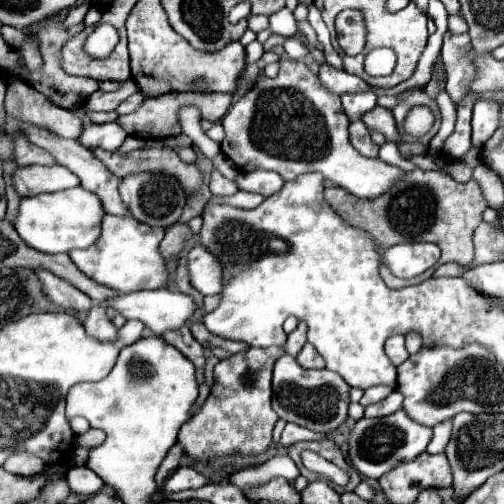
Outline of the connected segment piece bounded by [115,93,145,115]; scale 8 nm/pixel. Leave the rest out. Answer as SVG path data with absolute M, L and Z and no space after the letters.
M135 93L135 95L131 95L131 97L127 97L115 111L117 111L117 115L127 115L127 113L133 113L137 107L139 107L139 103L143 101L145 97L141 95L141 93Z

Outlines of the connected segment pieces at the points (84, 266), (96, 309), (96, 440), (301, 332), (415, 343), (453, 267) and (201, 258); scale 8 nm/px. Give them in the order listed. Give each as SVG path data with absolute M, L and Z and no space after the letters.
M103 215L99 239L83 251L69 251L69 257L83 275L87 275L89 279L97 281L103 287L113 289L115 293L159 289L169 281L169 273L165 271L165 261L157 251L157 245L163 239L163 235L165 235L163 229L153 229L149 225L143 225L133 217Z
M99 305L91 307L91 313L85 319L85 331L87 331L87 335L91 335L91 337L95 337L103 343L117 339L117 329L105 317L105 309L99 307Z
M89 429L85 435L75 435L75 445L81 445L81 447L91 449L91 447L99 447L103 443L103 439L105 439L103 431Z
M301 321L301 323L297 325L297 329L295 329L293 333L289 333L289 335L287 335L285 349L287 349L287 353L289 353L291 357L297 357L305 343L307 343L307 325Z
M409 331L409 333L405 335L405 345L407 345L407 351L409 351L409 353L417 353L417 351L421 349L421 345L423 345L421 335L419 335L417 331Z
M449 263L449 265L441 265L441 267L437 267L437 269L435 269L433 277L459 277L463 269L465 269L465 267L457 265L457 263Z
M195 245L187 255L187 271L191 285L201 295L217 295L221 291L221 265L201 245Z

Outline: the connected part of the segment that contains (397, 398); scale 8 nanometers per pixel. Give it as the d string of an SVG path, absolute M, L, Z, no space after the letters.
M393 393L387 399L371 405L371 407L365 407L365 417L385 417L385 415L391 415L397 409L401 409L401 403L403 403L403 395Z

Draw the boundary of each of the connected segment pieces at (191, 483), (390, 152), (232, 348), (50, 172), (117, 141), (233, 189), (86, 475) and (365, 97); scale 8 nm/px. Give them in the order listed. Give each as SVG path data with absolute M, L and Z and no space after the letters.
M179 467L169 479L166 480L164 484L164 491L167 493L170 492L179 492L187 489L198 489L211 483L209 477L205 477L203 473L197 473L195 469L191 467Z
M386 141L386 143L380 147L378 158L385 163L402 168L405 172L410 172L417 168L413 163L399 154L397 144L393 142Z
M191 323L189 325L193 337L207 349L211 349L211 353L219 359L227 359L229 355L235 355L239 351L245 351L247 345L245 343L239 343L239 341L229 341L229 339L223 339L223 337L215 337L213 333L209 333L205 329L203 323Z
M29 165L29 167L17 167L11 173L11 185L21 197L31 197L39 193L53 193L77 187L79 179L67 167L61 165L55 167Z
M81 109L75 111L75 115L79 115L85 123L85 131L83 135L77 139L79 143L83 143L85 147L101 147L101 149L107 149L107 151L115 151L121 147L121 143L125 141L127 137L127 131L123 131L123 125L119 121L111 121L111 123L103 123L103 125L95 125L95 123L89 123Z
M213 169L211 173L211 183L209 183L209 189L213 195L219 195L219 197L225 197L225 195L235 195L239 189L237 185L231 181L231 179L225 179L217 169Z
M85 465L83 467L71 467L67 471L67 481L71 485L71 491L81 493L81 495L95 495L105 485L103 479Z
M363 91L363 93L343 93L341 95L343 109L351 121L357 121L361 113L371 111L377 105L375 91Z

